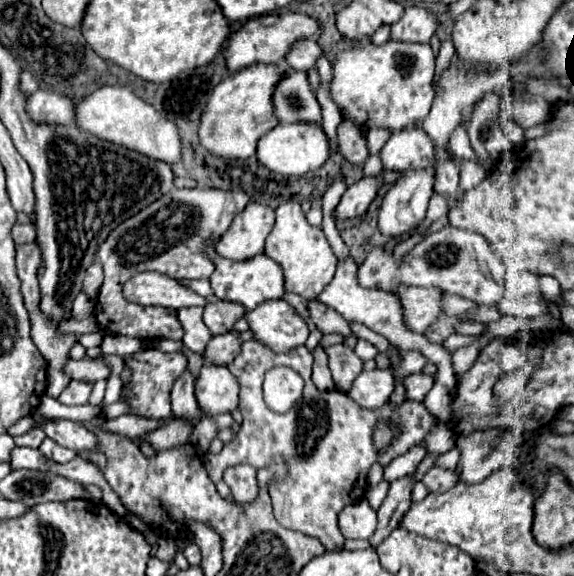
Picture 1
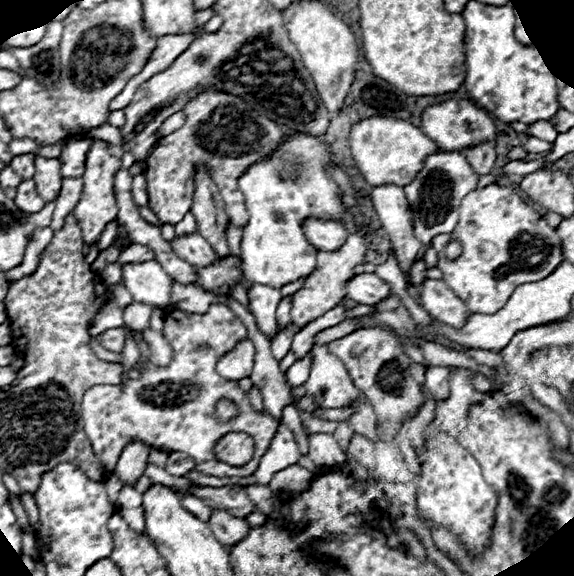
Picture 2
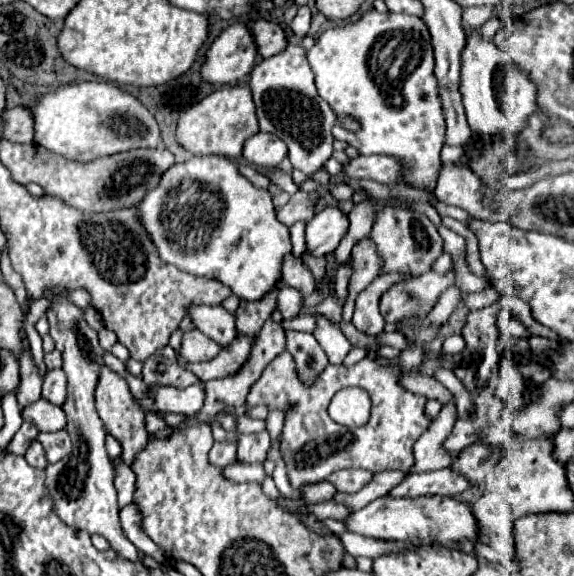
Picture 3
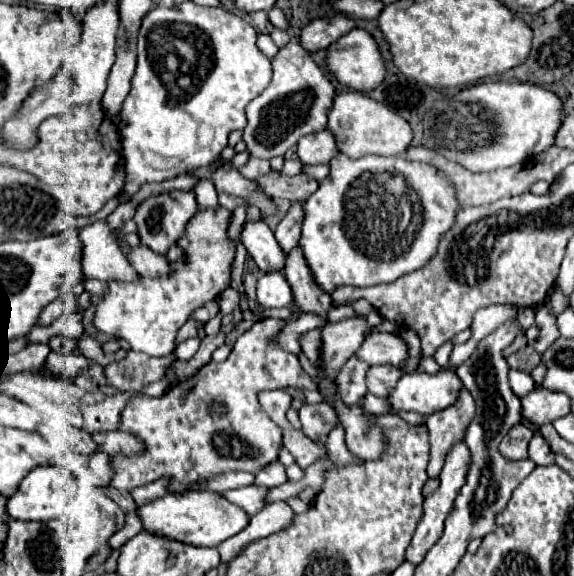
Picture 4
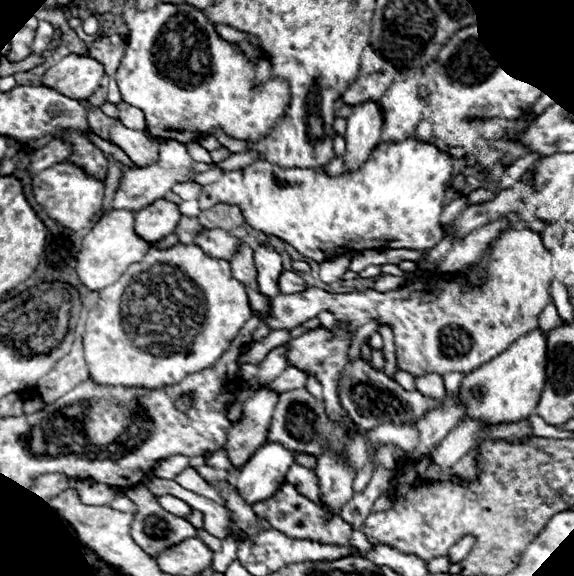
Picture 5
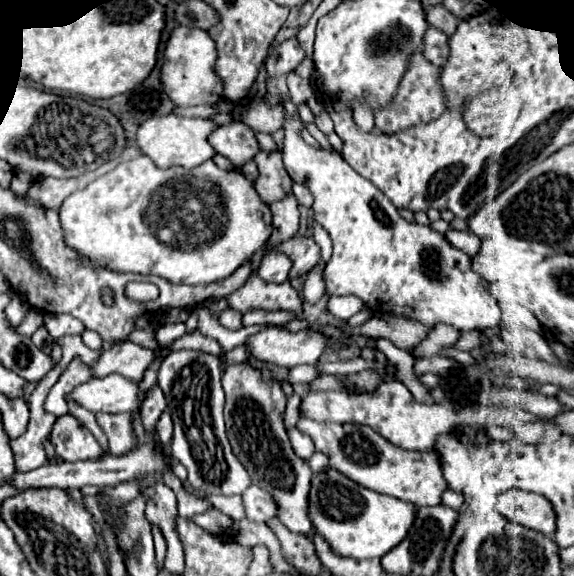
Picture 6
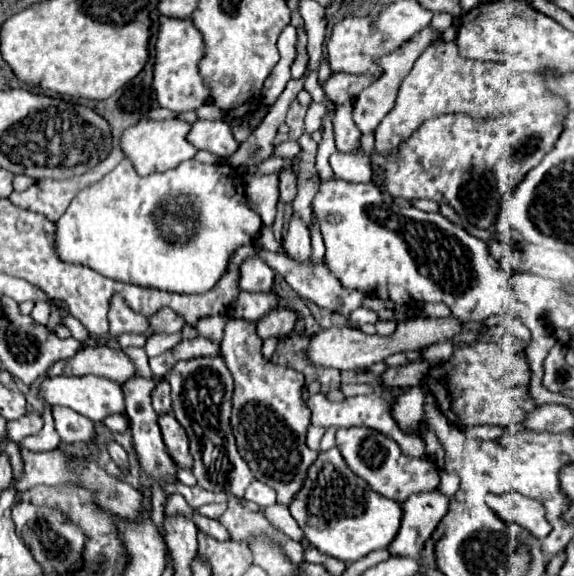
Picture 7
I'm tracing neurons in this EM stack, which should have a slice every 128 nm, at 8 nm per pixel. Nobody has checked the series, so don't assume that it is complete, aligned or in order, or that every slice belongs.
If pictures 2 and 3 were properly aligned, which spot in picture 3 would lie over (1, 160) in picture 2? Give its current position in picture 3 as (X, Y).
(13, 451)

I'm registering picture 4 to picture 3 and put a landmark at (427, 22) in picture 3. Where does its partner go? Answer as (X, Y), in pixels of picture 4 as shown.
(146, 22)

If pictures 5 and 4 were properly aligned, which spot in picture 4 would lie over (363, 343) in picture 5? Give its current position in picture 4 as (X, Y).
(282, 382)

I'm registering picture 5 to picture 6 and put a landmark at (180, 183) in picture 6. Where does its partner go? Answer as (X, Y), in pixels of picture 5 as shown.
(135, 297)

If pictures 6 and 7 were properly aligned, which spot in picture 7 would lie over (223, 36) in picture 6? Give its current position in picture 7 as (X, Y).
(225, 34)

